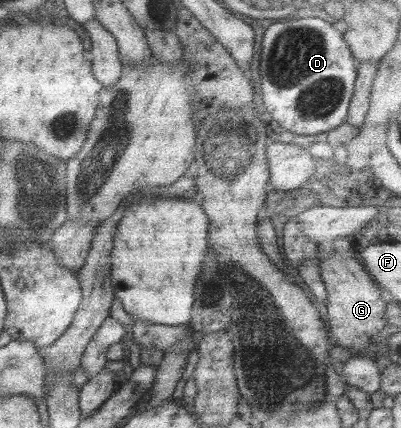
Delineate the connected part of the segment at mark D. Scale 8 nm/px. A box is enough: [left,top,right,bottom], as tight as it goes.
[258,18,356,136]

